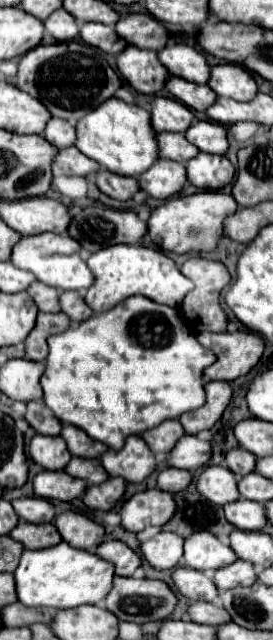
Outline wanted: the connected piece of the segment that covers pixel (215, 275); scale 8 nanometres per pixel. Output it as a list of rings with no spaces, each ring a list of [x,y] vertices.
[[[189,257],[179,269],[181,269],[181,273],[185,277],[189,277],[191,281],[197,283],[197,293],[187,293],[187,297],[181,303],[183,317],[195,327],[195,331],[225,331],[225,327],[227,327],[227,315],[223,313],[223,309],[219,305],[219,293],[231,281],[225,265],[219,263],[219,261],[203,259],[203,257]]]

